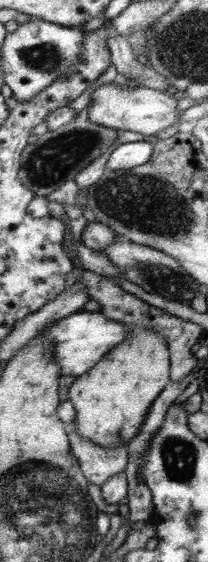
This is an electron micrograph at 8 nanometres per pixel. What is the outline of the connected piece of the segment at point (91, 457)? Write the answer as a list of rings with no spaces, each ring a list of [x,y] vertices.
[[[68,426],[71,449],[79,458],[83,474],[90,483],[104,485],[117,473],[122,473],[127,468],[129,453],[126,445],[104,449],[75,432],[75,426]]]

